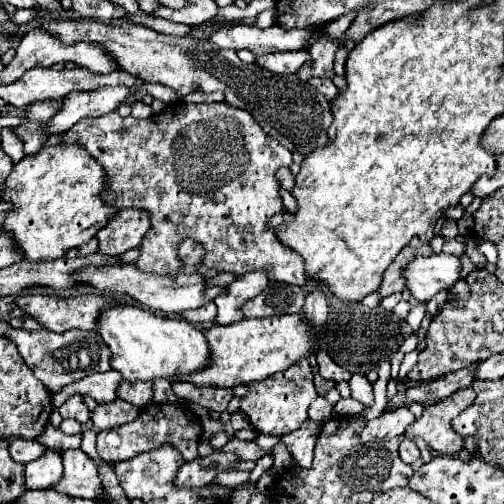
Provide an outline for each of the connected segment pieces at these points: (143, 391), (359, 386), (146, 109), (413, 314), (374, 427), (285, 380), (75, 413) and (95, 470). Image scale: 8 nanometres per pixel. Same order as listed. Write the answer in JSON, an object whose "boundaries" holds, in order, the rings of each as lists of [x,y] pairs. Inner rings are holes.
{"boundaries":[[[[123,380],[121,388],[119,388],[119,396],[123,400],[135,404],[135,406],[143,406],[143,404],[147,404],[151,400],[151,394],[153,394],[151,386],[153,386],[153,382],[141,382],[141,380],[139,382],[129,382],[129,380]]],[[[354,374],[348,381],[351,389],[352,398],[363,402],[365,406],[371,406],[373,402],[373,390],[371,390],[371,382],[360,374]]],[[[141,101],[135,102],[131,105],[131,116],[137,119],[145,119],[153,116],[153,110],[150,105],[146,105]]],[[[424,303],[412,307],[408,316],[406,317],[406,322],[417,332],[420,328],[421,321],[426,316],[426,306]]],[[[397,408],[397,410],[385,412],[383,416],[367,422],[367,426],[361,432],[361,440],[373,442],[373,440],[387,440],[391,436],[399,436],[405,432],[405,428],[413,420],[415,420],[415,416],[407,408]]],[[[299,360],[299,364],[293,364],[281,374],[269,376],[267,380],[261,382],[249,382],[249,392],[245,400],[241,402],[241,412],[247,414],[251,420],[251,426],[261,432],[261,434],[271,434],[271,436],[283,436],[293,430],[297,430],[303,420],[307,420],[307,410],[309,404],[317,398],[317,390],[313,384],[313,372],[309,366],[309,360]]],[[[73,394],[67,398],[67,402],[59,408],[59,414],[63,418],[75,418],[79,420],[81,424],[87,424],[89,418],[91,418],[91,410],[87,408],[87,404],[83,402],[83,396],[81,394]]],[[[65,450],[63,458],[63,480],[55,486],[57,492],[79,496],[79,498],[99,498],[105,494],[105,486],[99,478],[99,466],[83,450]]]]}

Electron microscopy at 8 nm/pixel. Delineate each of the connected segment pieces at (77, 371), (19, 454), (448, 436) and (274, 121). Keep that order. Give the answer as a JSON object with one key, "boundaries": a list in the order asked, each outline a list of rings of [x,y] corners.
{"boundaries":[[[[9,330],[7,336],[17,344],[19,354],[33,370],[33,374],[47,386],[51,394],[57,394],[63,386],[81,380],[85,376],[111,370],[111,350],[103,342],[97,330],[67,330],[67,332],[49,332],[49,330]]],[[[21,438],[11,440],[11,448],[9,448],[11,458],[21,464],[29,464],[29,462],[41,458],[45,454],[45,450],[47,448],[43,444],[39,444],[37,440],[21,440]]],[[[471,386],[457,390],[447,400],[441,400],[433,406],[425,406],[423,416],[407,428],[407,436],[419,436],[425,440],[425,444],[441,454],[457,454],[463,448],[463,438],[453,430],[451,420],[459,416],[465,408],[469,408],[475,402],[475,390]]],[[[53,20],[47,26],[47,32],[55,32],[55,36],[59,36],[65,44],[75,44],[75,40],[91,40],[91,42],[99,42],[99,44],[107,44],[107,50],[111,50],[115,56],[115,60],[119,60],[119,64],[123,64],[123,70],[131,72],[133,76],[141,76],[145,78],[145,82],[161,82],[167,84],[171,88],[175,88],[179,94],[189,94],[191,88],[197,84],[199,92],[223,92],[225,94],[225,102],[241,108],[241,110],[249,110],[251,116],[255,116],[255,120],[259,122],[259,126],[265,130],[265,134],[269,134],[271,138],[275,138],[279,144],[283,144],[287,150],[291,152],[299,152],[303,156],[309,156],[311,150],[327,144],[327,130],[333,122],[333,114],[331,114],[331,102],[317,92],[309,82],[301,82],[297,76],[275,76],[263,68],[259,68],[257,64],[243,64],[235,52],[231,50],[221,50],[219,46],[207,42],[207,38],[201,38],[197,34],[191,36],[169,36],[169,34],[161,34],[155,32],[151,28],[145,26],[135,26],[135,24],[101,24],[95,20]]]]}

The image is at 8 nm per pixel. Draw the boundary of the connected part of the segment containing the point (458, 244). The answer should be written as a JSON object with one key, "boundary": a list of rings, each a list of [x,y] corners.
{"boundary":[[[453,238],[453,240],[445,240],[445,244],[443,244],[443,252],[453,254],[453,256],[463,256],[463,254],[465,254],[465,244],[463,244],[461,240],[457,240],[457,238]]]}

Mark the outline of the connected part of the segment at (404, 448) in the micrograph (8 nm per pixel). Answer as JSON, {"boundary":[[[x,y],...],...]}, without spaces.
{"boundary":[[[403,440],[403,442],[401,442],[401,446],[399,446],[399,456],[401,456],[401,460],[403,460],[405,464],[413,464],[415,460],[421,458],[419,448],[415,446],[413,440]]]}

